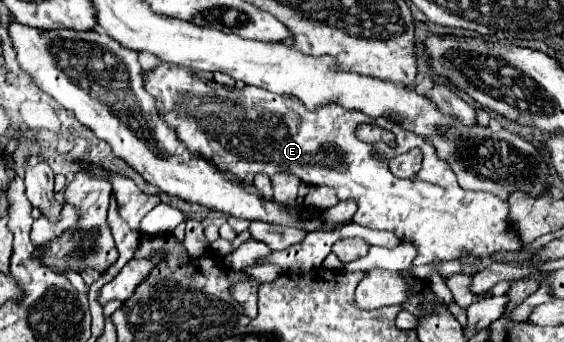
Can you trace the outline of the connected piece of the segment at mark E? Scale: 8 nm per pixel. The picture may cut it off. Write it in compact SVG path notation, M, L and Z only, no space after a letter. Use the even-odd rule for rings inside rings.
M172 64L158 66L156 70L144 74L144 86L152 96L156 98L156 104L160 108L162 120L168 122L178 138L188 146L190 152L202 154L204 158L212 160L220 170L232 172L238 178L246 178L248 174L264 172L268 176L276 172L292 172L300 180L308 182L310 186L330 186L338 192L340 200L356 198L358 200L358 212L354 214L354 222L360 226L368 226L372 230L388 230L396 234L402 242L408 242L416 246L416 258L414 266L430 264L432 260L458 260L462 256L474 256L474 258L492 258L498 252L520 252L524 248L522 240L518 240L514 232L514 224L508 220L508 202L500 196L486 194L486 192L466 192L458 186L454 172L446 162L442 162L436 152L432 150L428 142L424 142L420 136L402 130L398 124L394 124L388 118L370 118L362 112L350 112L336 104L320 106L316 112L308 112L300 100L294 96L280 96L272 94L264 88L246 86L242 90L216 84L214 80L204 80L188 72L186 68L176 68ZM360 124L374 124L384 130L390 130L396 136L396 144L364 144L356 136L356 128ZM410 148L422 150L422 168L418 172L418 178L396 178L386 164L386 158L392 156L392 152L402 154ZM378 150L382 154L382 160L374 160L372 152Z

